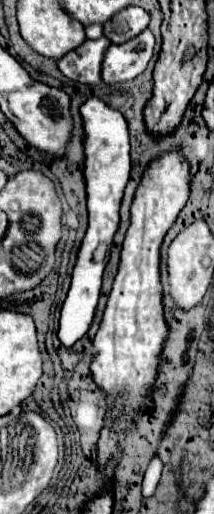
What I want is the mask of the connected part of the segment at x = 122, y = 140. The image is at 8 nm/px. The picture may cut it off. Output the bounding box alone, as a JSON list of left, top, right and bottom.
[58,97,130,347]

